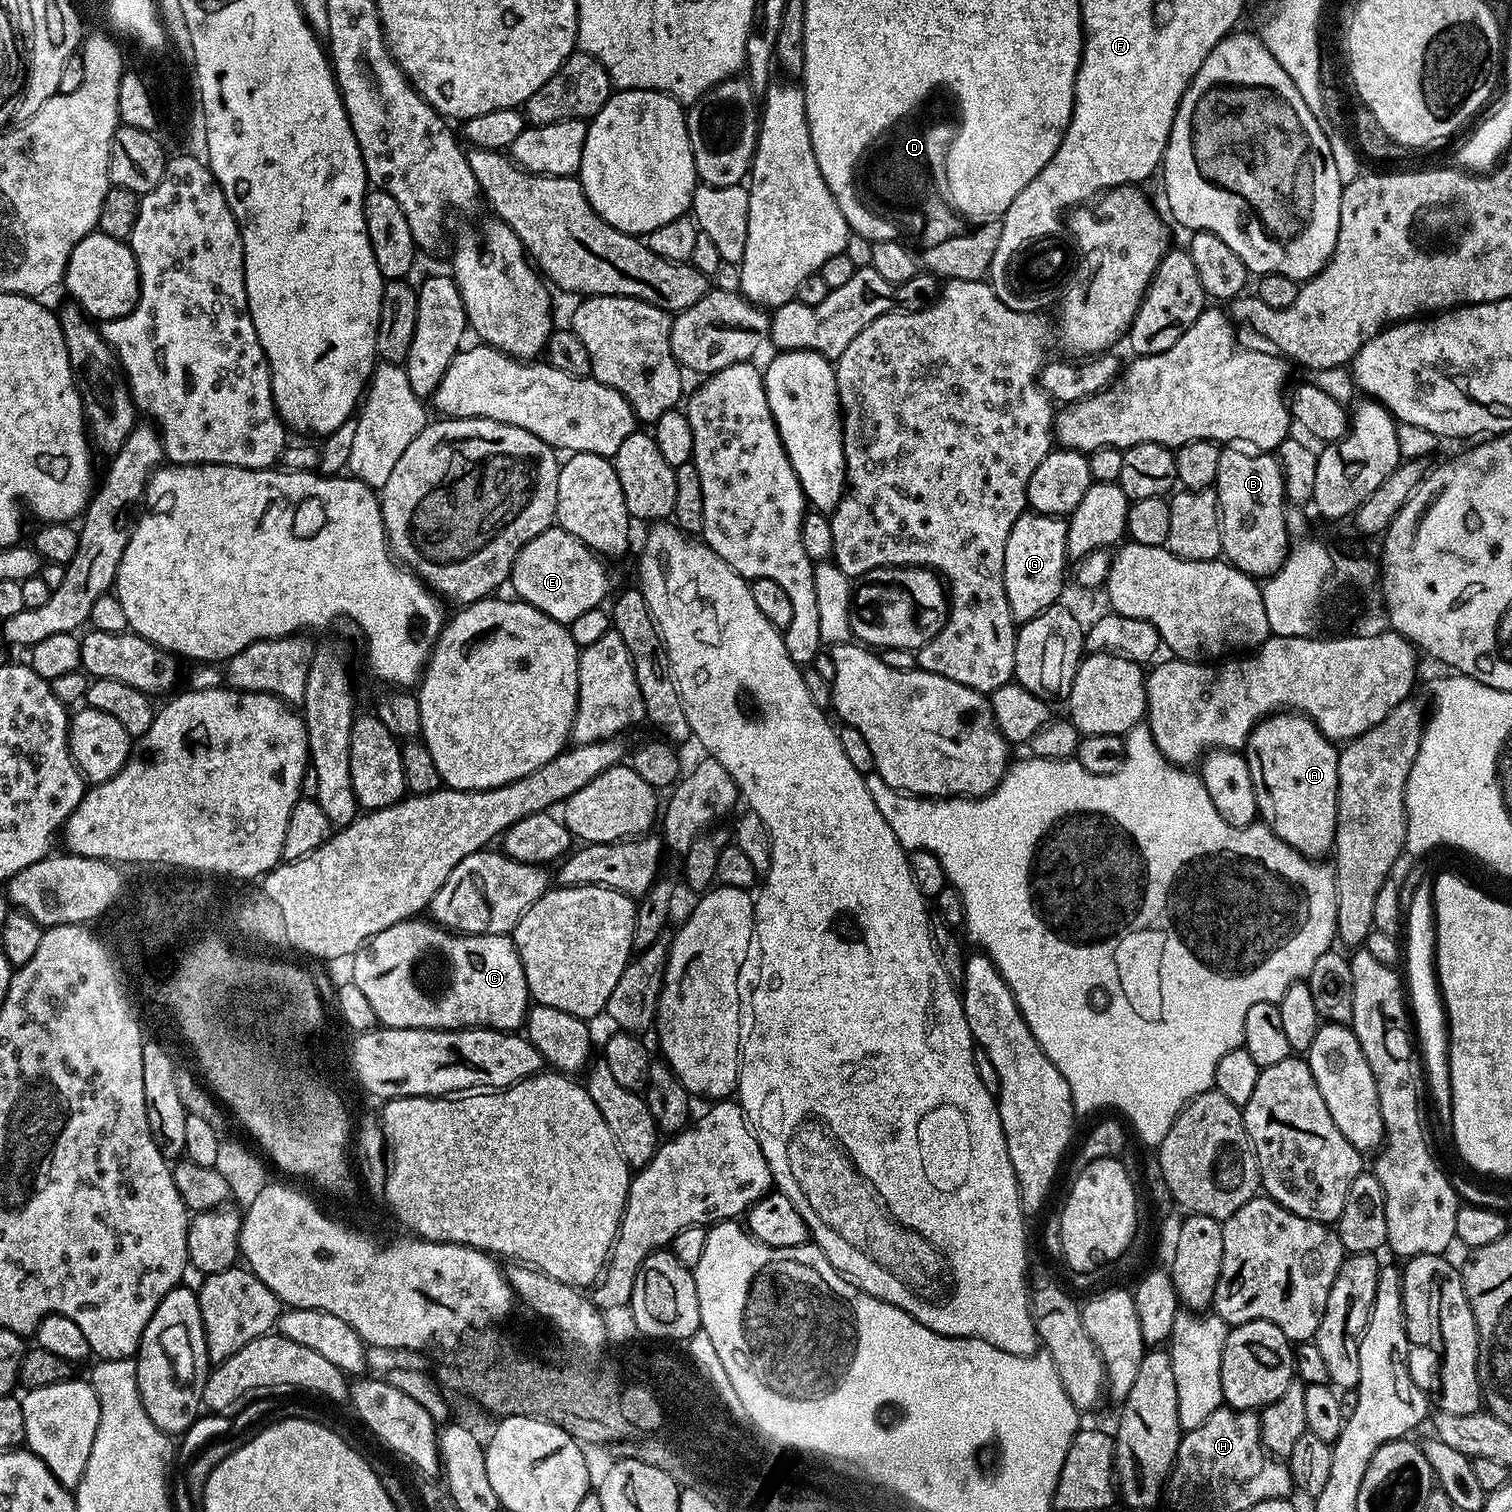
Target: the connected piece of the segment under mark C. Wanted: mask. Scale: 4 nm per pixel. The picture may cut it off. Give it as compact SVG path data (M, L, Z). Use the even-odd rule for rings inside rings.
M428 918L400 920L359 948L350 963L351 983L366 994L377 1021L386 1028L496 1028L515 1032L528 1019L526 974L508 934L466 936L441 928Z

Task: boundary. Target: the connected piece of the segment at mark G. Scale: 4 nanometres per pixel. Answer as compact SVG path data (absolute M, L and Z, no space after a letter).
M1031 510L1022 513L1018 522L1014 522L1010 530L1010 538L1006 538L1006 554L1004 555L1004 585L1013 620L1017 622L1032 620L1039 612L1044 612L1059 601L1060 591L1066 583L1064 567L1067 564L1070 564L1067 519L1059 516L1043 516Z

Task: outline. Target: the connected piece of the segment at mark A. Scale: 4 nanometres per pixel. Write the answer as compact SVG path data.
M1285 710L1259 720L1242 752L1250 766L1259 819L1303 856L1327 857L1336 843L1337 745L1324 737L1309 716Z

